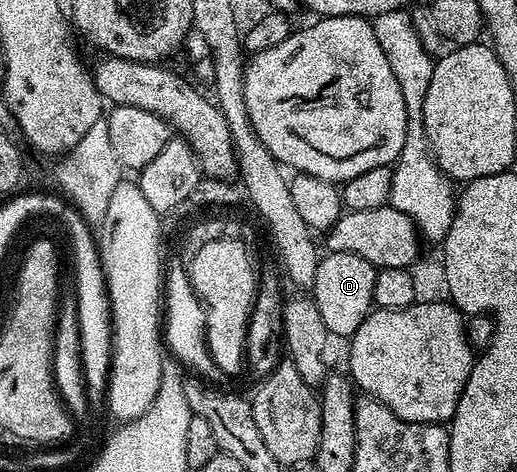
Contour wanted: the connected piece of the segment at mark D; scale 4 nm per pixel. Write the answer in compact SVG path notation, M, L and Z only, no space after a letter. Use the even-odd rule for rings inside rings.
M326 252L316 266L316 278L312 289L312 299L324 326L331 337L349 338L361 326L375 307L374 287L378 269L372 262L360 258L360 254L351 252Z

